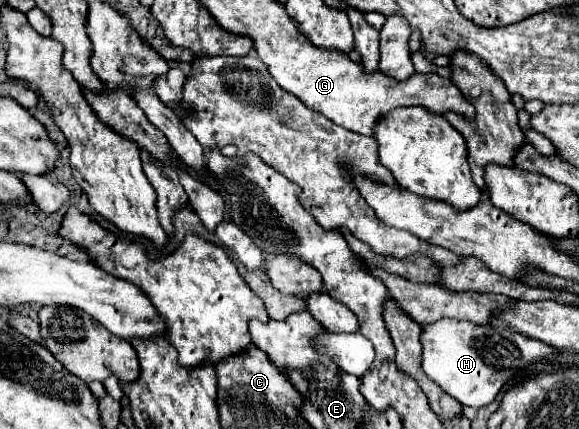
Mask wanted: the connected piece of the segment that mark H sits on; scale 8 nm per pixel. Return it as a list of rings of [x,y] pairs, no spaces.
[[[442,319],[422,327],[422,369],[458,403],[480,409],[490,405],[502,385],[528,367],[532,361],[550,359],[554,349],[542,341],[534,341],[522,333],[506,329],[500,323],[474,325],[472,321]]]

